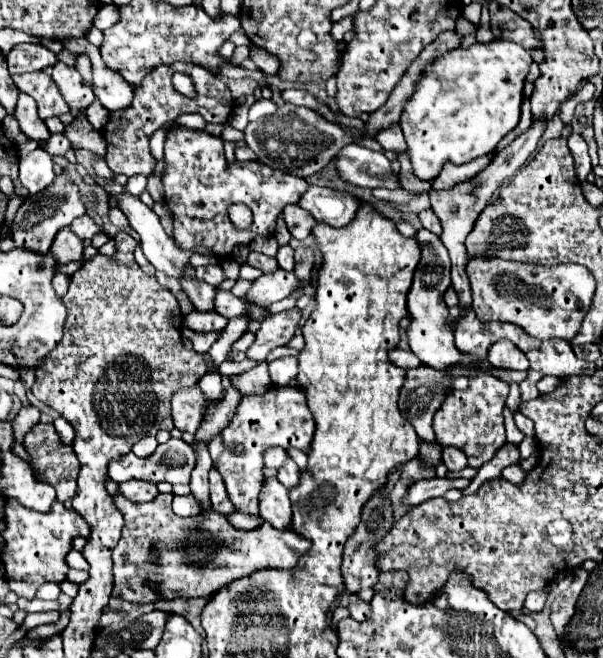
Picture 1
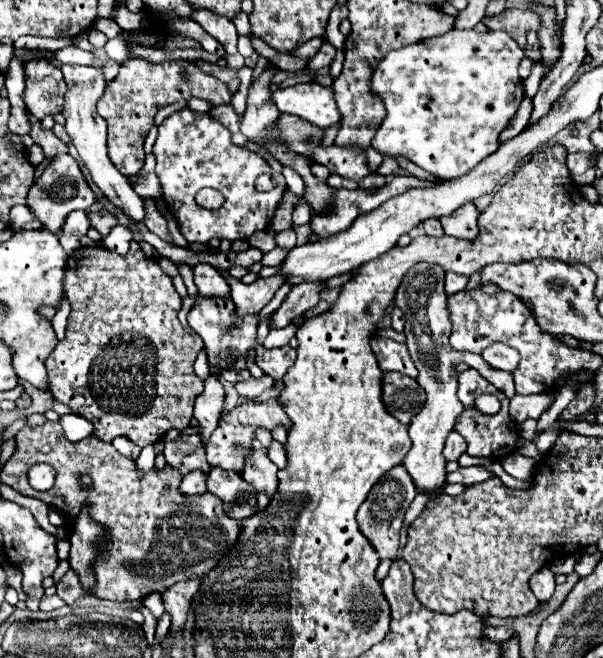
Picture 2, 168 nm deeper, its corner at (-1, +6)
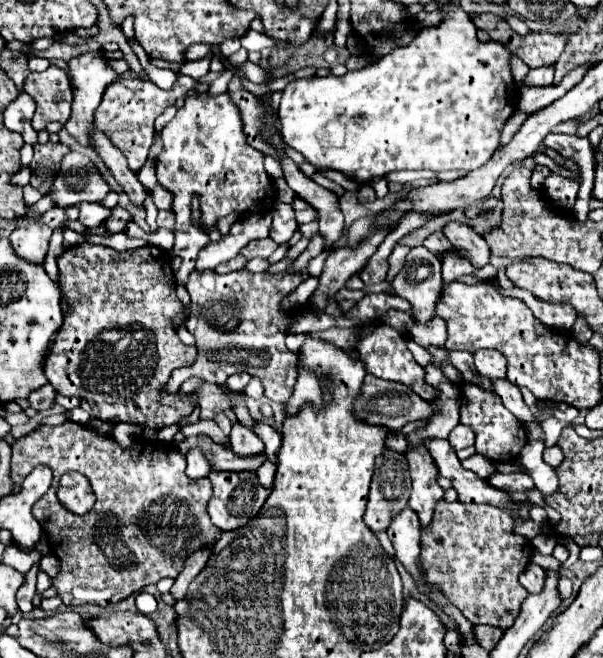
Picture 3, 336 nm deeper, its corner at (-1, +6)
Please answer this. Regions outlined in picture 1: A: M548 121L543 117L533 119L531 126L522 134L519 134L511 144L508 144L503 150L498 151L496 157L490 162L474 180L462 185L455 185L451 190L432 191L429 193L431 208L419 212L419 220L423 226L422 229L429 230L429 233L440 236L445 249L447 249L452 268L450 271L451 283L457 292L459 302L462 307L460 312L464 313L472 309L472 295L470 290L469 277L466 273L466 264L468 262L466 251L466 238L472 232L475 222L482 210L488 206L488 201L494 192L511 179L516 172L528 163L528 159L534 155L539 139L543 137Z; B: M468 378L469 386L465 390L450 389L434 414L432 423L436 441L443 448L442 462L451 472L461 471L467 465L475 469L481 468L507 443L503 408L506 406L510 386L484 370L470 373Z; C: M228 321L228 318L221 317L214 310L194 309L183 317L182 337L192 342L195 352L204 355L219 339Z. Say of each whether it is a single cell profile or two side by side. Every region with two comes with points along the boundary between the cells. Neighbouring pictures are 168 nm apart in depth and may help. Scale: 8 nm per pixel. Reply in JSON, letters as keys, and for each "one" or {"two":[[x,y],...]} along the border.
{"A":{"two":[[431,207],[439,219],[440,235]]},"B":{"two":[[443,448],[453,445],[460,449],[466,456],[468,464]]},"C":{"two":[[182,327],[191,329],[194,332],[221,331]]}}

